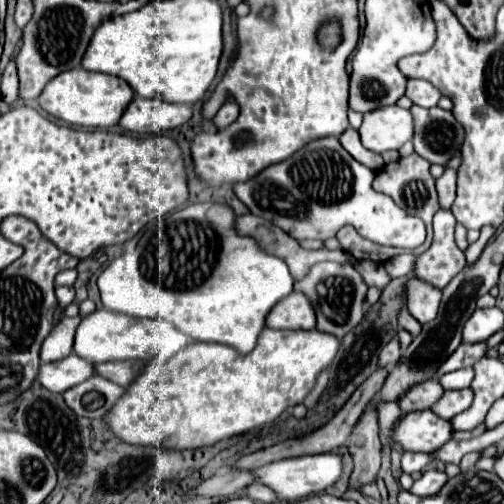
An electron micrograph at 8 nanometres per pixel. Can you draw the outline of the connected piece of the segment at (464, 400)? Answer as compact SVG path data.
M470 389L444 391L444 395L432 405L432 411L442 419L452 419L452 415L466 411L470 405L472 405L472 391Z

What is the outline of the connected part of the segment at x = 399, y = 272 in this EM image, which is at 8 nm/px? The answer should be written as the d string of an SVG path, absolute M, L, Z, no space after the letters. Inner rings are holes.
M402 253L396 259L390 259L388 263L384 263L384 267L390 277L406 277L406 275L412 275L412 261L414 259L416 259L416 255Z

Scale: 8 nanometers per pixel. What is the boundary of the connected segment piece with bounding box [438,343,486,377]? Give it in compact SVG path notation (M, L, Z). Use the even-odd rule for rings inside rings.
M474 343L474 345L460 345L438 369L438 377L462 367L472 367L472 363L476 363L480 357L486 355L486 345L484 343Z

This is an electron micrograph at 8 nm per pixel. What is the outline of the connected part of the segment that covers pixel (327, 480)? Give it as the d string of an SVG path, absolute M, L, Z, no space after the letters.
M320 453L320 455L304 455L304 457L274 461L274 463L268 463L264 467L256 469L252 475L254 475L256 483L272 487L274 495L280 501L296 501L296 499L320 493L326 487L334 485L340 479L340 473L342 473L340 457L336 453Z

